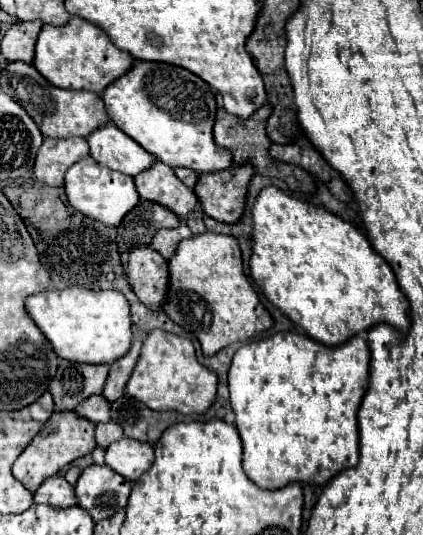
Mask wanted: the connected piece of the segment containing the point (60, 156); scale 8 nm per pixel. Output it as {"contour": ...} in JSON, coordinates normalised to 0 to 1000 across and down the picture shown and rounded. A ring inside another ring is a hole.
{"contour":[[[161,256],[161,260],[104,260],[85,305],[80,327],[90,338],[118,350],[147,350],[151,327],[165,308],[184,297],[203,293],[213,282],[208,264],[199,256]]]}

